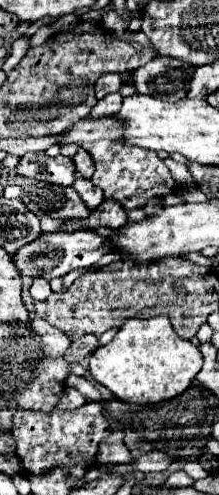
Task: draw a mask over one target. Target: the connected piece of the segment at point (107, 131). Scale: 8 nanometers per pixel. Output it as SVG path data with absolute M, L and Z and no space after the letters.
M100 119L78 121L60 135L58 143L60 145L76 143L78 147L86 149L96 167L92 183L104 191L106 199L118 201L126 211L144 207L154 197L170 195L170 191L176 187L176 181L170 177L170 171L160 157L156 157L152 151L132 149L116 141L116 125L112 125L112 121L100 121Z

